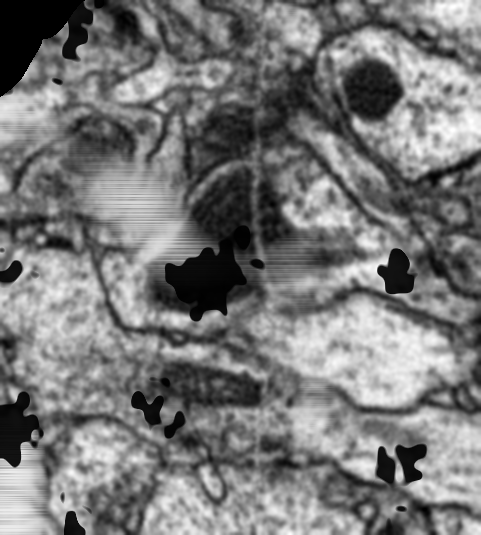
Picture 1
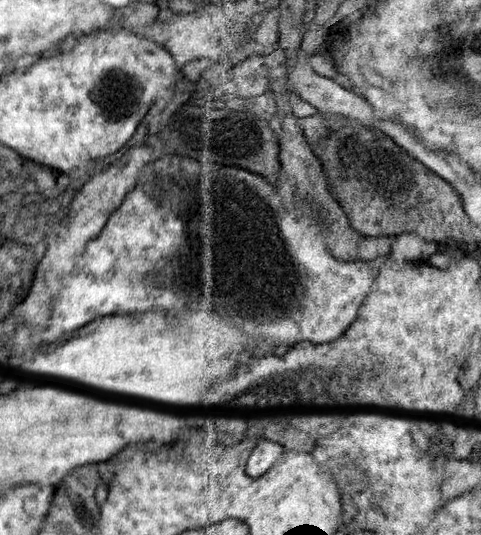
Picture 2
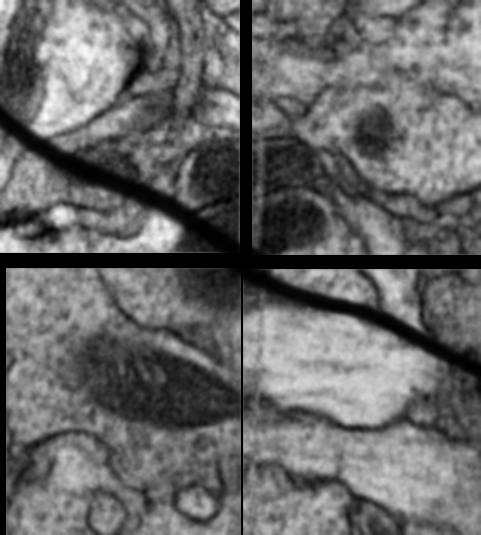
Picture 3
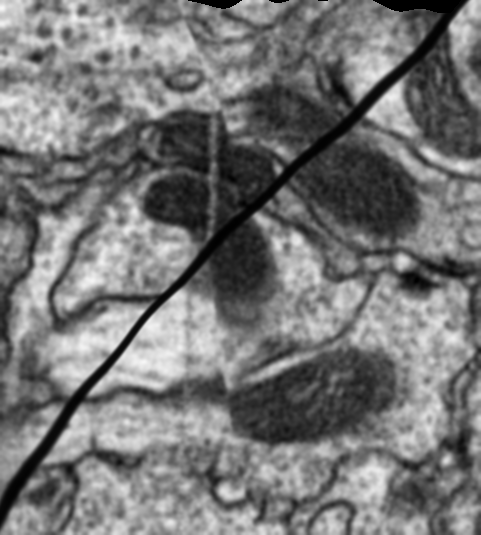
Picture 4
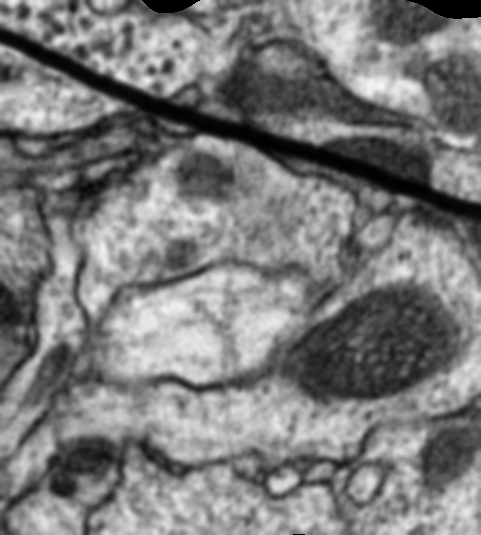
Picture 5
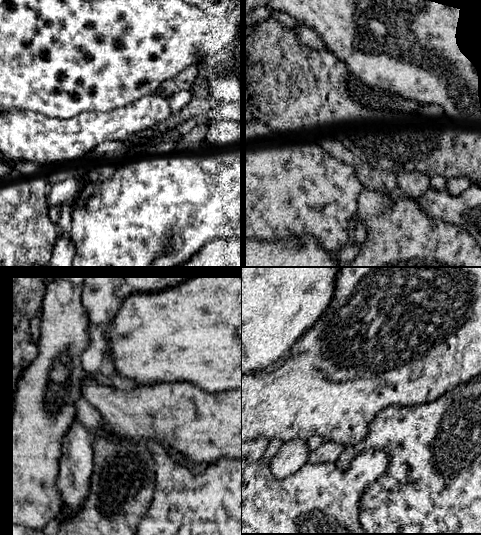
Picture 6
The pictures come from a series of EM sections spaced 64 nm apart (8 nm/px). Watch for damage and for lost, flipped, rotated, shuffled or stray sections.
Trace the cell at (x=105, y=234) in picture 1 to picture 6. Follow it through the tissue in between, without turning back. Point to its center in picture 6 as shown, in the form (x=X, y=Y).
(x=413, y=184)

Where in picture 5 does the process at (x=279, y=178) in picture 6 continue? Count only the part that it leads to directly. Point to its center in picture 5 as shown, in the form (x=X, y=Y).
(x=154, y=230)

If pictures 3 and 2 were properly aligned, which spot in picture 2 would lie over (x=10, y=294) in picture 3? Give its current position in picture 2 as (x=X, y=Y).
(x=468, y=312)

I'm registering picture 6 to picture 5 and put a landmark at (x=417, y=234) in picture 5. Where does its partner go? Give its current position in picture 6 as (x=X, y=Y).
(x=423, y=219)

